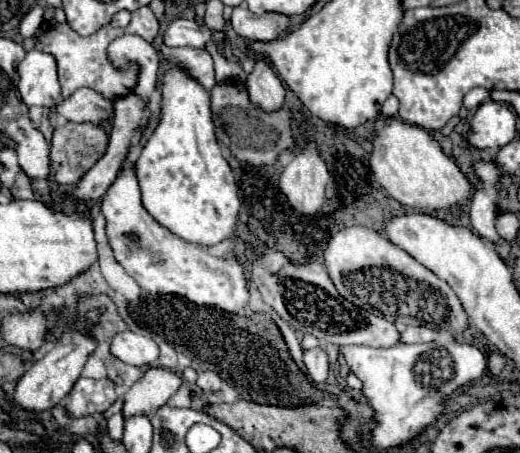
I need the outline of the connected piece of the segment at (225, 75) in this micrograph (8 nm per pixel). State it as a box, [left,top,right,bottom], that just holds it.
[206,42,247,83]

